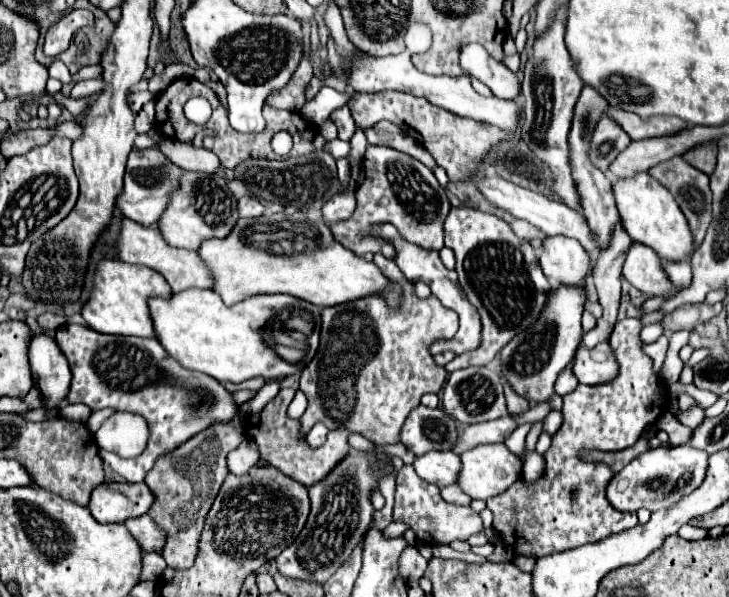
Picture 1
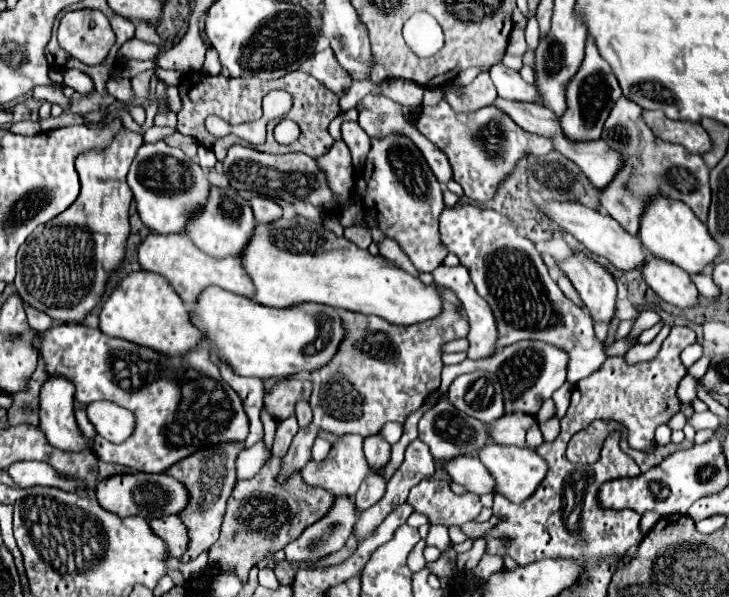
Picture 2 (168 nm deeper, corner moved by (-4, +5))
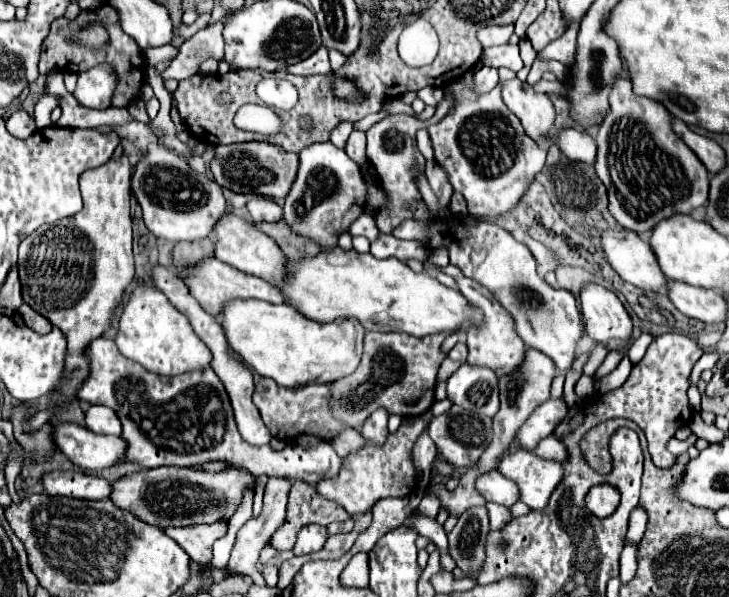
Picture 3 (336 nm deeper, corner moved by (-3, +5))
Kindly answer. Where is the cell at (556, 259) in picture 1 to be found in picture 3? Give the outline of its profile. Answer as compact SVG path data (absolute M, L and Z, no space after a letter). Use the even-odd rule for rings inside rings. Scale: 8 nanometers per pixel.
M589 283L581 291L581 311L585 333L609 351L621 351L631 341L633 325L627 309L615 293Z

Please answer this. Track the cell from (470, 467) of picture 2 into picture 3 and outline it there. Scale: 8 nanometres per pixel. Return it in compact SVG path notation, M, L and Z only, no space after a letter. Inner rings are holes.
M499 471L481 475L481 479L477 481L477 489L487 501L499 503L503 507L511 507L519 501L519 487L515 485L515 481L503 477Z

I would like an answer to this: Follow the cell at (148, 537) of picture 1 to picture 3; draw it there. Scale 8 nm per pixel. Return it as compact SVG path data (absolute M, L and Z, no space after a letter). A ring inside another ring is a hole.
M211 523L211 525L191 525L183 529L167 529L165 531L171 539L175 539L185 553L191 557L191 561L197 561L201 565L209 565L213 557L213 543L227 533L225 523Z

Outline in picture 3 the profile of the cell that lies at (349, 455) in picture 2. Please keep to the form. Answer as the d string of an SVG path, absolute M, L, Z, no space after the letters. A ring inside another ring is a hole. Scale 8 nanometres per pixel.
M417 417L411 425L401 425L395 433L389 433L389 441L383 445L369 443L357 453L351 453L343 463L343 473L333 477L331 481L321 481L317 485L317 493L339 503L351 515L365 515L373 509L379 499L385 497L407 497L417 489L417 471L413 465L411 449L417 437L423 433L425 421Z

